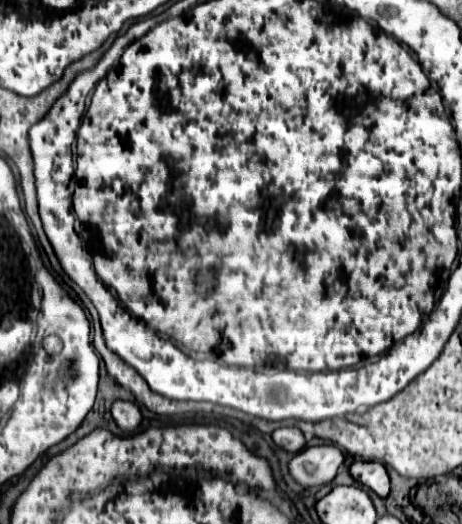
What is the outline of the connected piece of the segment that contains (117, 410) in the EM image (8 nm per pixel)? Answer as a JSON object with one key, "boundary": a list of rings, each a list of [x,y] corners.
{"boundary":[[[115,400],[111,406],[111,414],[113,414],[115,422],[119,424],[119,428],[125,432],[133,432],[141,422],[141,412],[133,402]]]}

